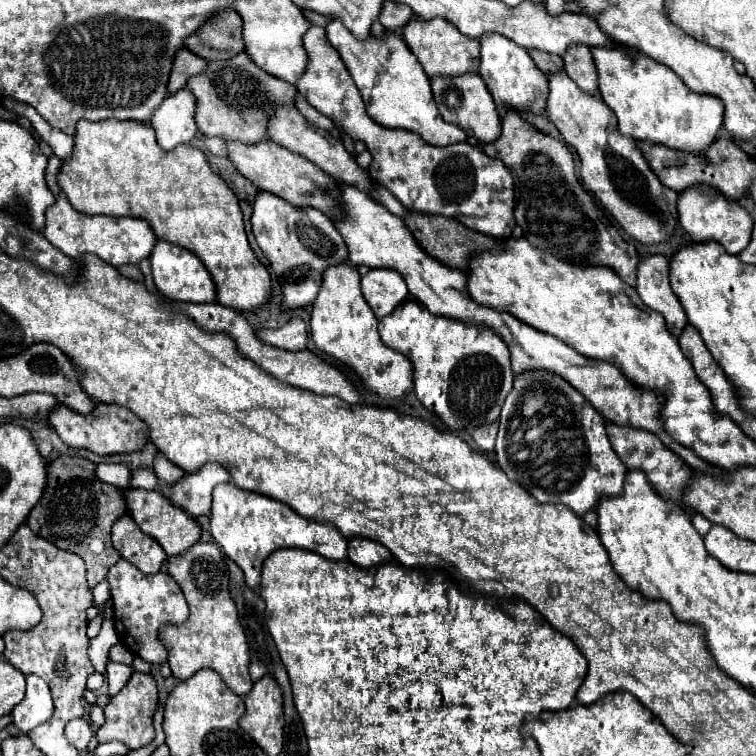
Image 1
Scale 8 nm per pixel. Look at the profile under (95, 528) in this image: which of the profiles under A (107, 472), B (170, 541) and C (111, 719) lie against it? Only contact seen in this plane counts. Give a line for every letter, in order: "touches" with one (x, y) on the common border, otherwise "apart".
A: touches (101, 479)
B: touches (124, 500)
C: apart

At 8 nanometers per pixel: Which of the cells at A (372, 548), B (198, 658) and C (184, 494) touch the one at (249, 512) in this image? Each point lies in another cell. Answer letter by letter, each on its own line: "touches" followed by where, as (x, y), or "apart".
A: touches (347, 549)
B: touches (221, 549)
C: touches (212, 492)

